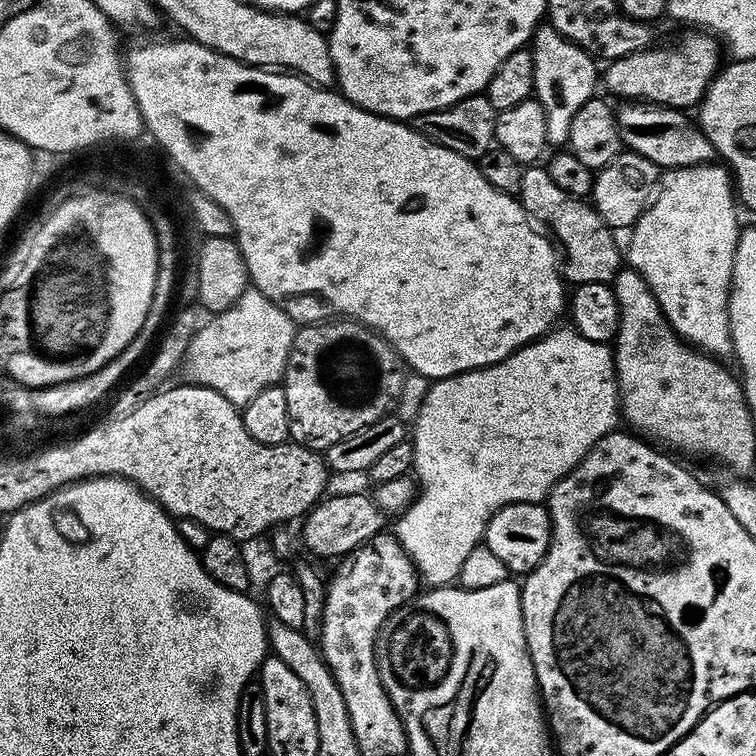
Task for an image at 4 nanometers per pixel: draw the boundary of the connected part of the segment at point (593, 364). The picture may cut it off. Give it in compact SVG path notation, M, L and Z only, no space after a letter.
M557 326L545 336L538 337L531 344L524 344L515 352L506 357L502 362L491 364L485 368L475 368L457 376L447 376L441 380L433 380L428 385L428 393L422 402L420 413L415 418L410 428L410 439L414 446L414 476L422 485L412 505L406 511L399 513L394 529L396 541L406 550L406 554L416 563L416 571L420 573L423 583L428 586L448 586L460 572L459 587L485 588L498 586L498 582L509 579L510 573L502 561L491 553L483 544L484 531L502 506L511 504L539 504L547 501L554 485L562 478L566 478L586 458L586 454L595 446L603 436L617 427L621 419L620 391L616 385L616 357L613 349L607 344L590 342L590 338L582 338L575 328L571 326Z

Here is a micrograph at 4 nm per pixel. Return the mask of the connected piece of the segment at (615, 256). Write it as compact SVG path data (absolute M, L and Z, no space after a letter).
M528 166L522 174L522 186L518 199L529 217L537 225L544 224L543 231L547 233L556 249L556 262L560 275L569 285L611 284L622 267L622 248L616 245L613 229L591 203L566 194L559 186L554 186L554 178L550 178L547 167Z

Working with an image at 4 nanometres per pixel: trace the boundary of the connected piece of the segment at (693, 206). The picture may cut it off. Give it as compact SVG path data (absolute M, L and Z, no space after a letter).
M713 162L669 168L661 175L652 203L632 225L628 248L626 244L627 267L646 278L648 288L654 294L662 314L668 319L668 325L687 344L717 358L724 358L724 355L732 352L728 296L732 292L736 243L742 231L742 224L736 221L736 208L738 200L734 195L734 180L727 167Z

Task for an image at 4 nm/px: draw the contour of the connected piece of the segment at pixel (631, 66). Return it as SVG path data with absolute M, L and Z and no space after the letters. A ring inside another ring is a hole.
M684 30L673 44L644 48L607 61L602 84L628 102L662 104L665 108L692 110L704 99L709 84L721 71L722 45L715 36L703 30ZM692 108L692 109L688 109Z

